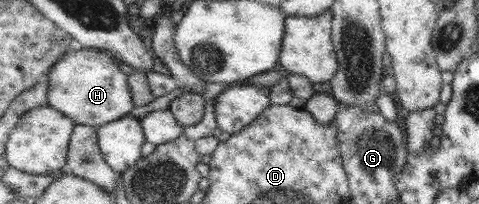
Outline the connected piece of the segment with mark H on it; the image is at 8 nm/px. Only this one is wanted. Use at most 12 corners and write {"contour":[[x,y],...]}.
{"contour":[[77,47],[49,76],[49,104],[99,129],[137,107],[129,75]]}

